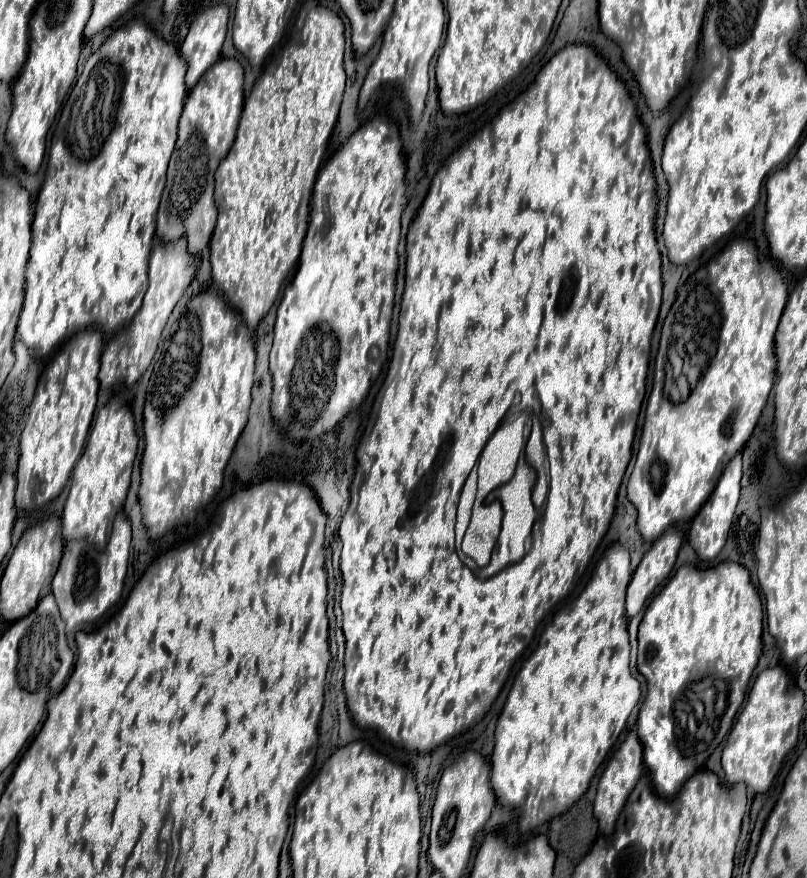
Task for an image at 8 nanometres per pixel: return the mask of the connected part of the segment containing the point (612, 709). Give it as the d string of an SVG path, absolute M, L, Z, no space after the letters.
M615 543L599 561L595 577L583 589L579 599L561 609L543 631L539 647L521 667L501 711L495 729L495 751L491 757L491 787L501 805L521 808L519 829L522 833L561 815L581 799L639 701L639 681L629 673L631 647L625 617L625 591L629 579L629 549Z

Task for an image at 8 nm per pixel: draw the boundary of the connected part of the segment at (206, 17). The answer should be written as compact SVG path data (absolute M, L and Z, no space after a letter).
M215 5L205 9L191 23L181 47L181 57L187 63L187 89L193 89L199 77L221 57L221 45L227 33L227 19L229 9L225 5Z

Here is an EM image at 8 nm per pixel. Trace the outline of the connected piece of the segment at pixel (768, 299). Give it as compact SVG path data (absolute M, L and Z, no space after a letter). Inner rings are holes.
M736 238L727 245L727 248L716 257L711 259L706 267L699 269L695 275L691 275L687 279L687 283L679 289L677 293L677 301L673 303L667 319L665 319L665 325L663 325L663 333L661 333L661 343L659 343L659 351L657 351L657 359L655 359L655 379L653 379L653 391L649 395L649 403L647 403L647 411L645 411L645 425L643 425L643 435L641 435L641 447L639 447L639 455L637 455L637 463L635 463L635 469L629 477L629 485L627 485L627 495L629 495L629 501L635 505L639 517L637 517L637 529L641 533L641 537L645 541L655 541L669 525L677 523L677 521L683 521L683 519L693 519L695 513L701 509L701 505L709 499L709 495L713 493L725 465L743 449L743 445L749 441L759 417L761 417L761 411L763 411L763 405L767 403L767 397L769 397L769 391L773 387L773 381L775 381L775 367L777 367L777 359L775 359L775 349L773 349L773 337L775 337L775 331L777 331L777 325L779 325L779 319L781 319L781 313L783 313L783 307L787 303L787 285L783 281L783 277L779 275L779 271L773 267L773 265L767 265L767 263L761 263L757 259L757 249L753 245L751 239ZM671 357L689 357L689 363L695 367L693 371L699 373L699 385L695 385L695 389L691 389L689 397L685 401L675 401L671 399L671 395L665 393L665 383L667 383L667 375L675 369L673 365L673 359Z

